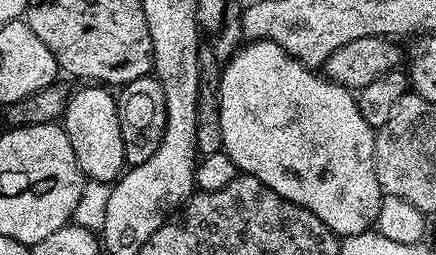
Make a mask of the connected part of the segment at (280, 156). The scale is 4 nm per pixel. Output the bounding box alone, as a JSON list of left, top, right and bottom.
[220,41,382,239]

